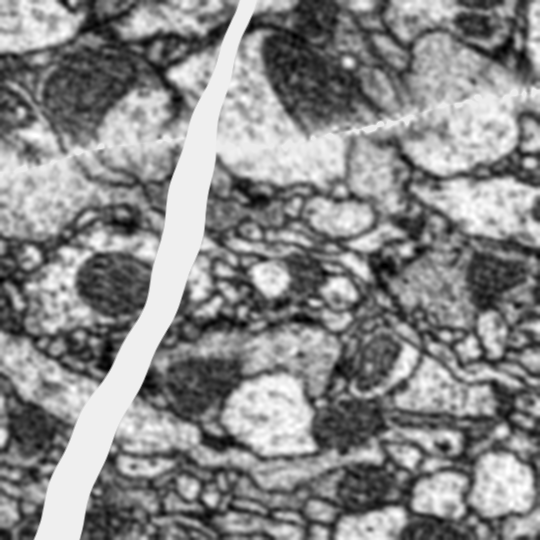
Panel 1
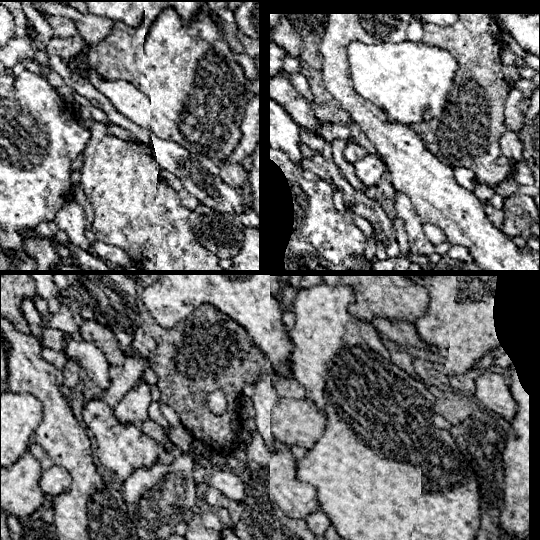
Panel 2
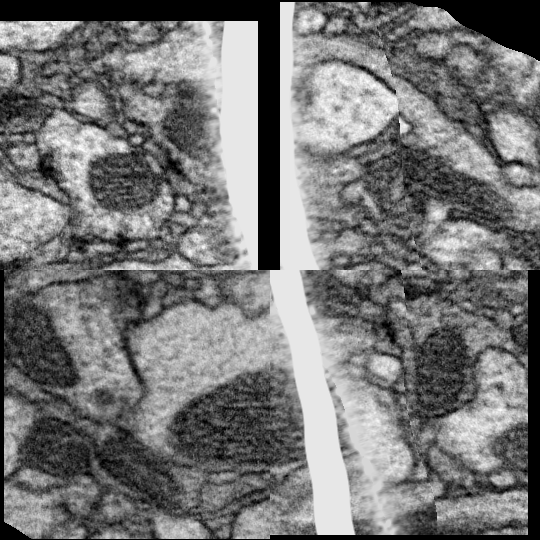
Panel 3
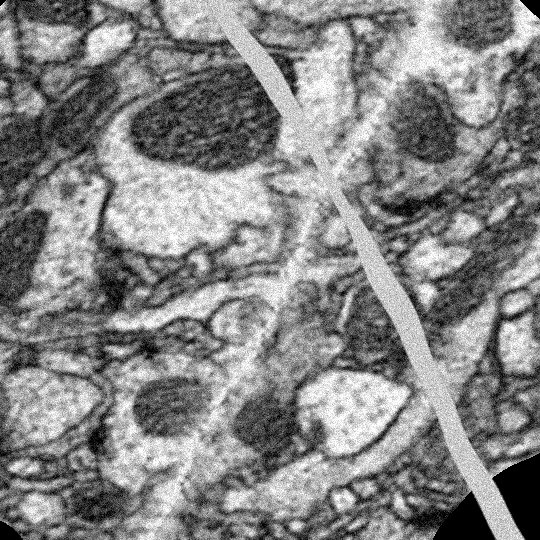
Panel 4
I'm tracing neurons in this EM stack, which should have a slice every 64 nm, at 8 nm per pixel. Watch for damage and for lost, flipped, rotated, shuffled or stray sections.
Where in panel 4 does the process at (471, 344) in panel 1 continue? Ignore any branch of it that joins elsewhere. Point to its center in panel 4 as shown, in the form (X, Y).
(462, 228)

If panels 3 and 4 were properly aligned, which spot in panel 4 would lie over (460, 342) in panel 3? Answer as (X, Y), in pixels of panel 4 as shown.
(450, 141)

